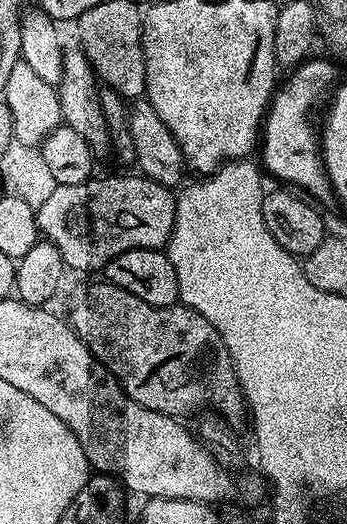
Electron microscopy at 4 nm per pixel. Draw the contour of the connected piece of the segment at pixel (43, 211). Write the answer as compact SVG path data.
M141 173L133 174L123 179L118 175L110 175L107 179L91 177L78 185L57 185L49 193L48 199L36 209L41 238L59 250L60 257L70 271L101 272L107 263L120 257L120 253L132 249L162 249L169 243L176 221L178 200L175 192Z

